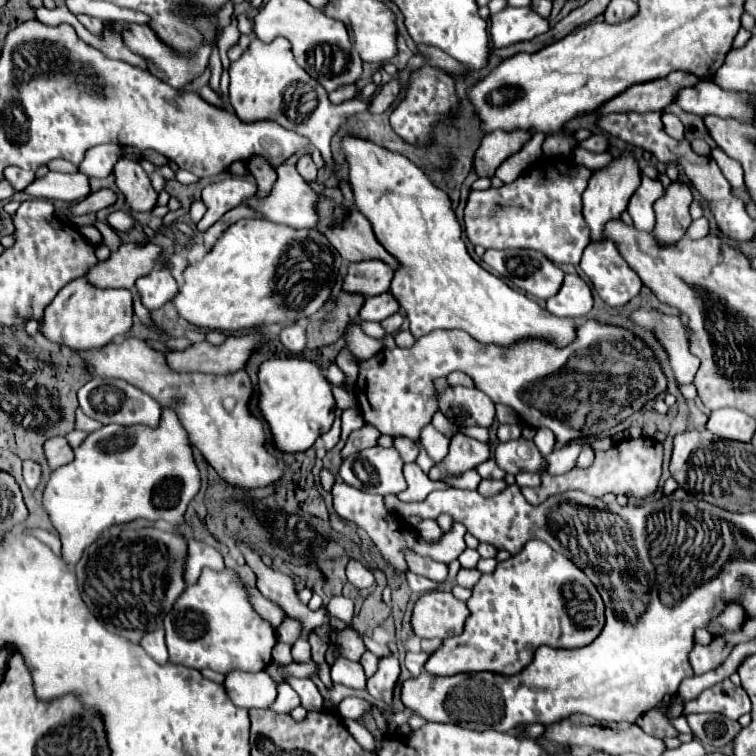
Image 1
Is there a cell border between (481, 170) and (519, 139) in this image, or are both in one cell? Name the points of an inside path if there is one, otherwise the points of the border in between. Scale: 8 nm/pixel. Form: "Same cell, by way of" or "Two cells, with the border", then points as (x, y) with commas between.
Same cell, by way of (496, 148)

